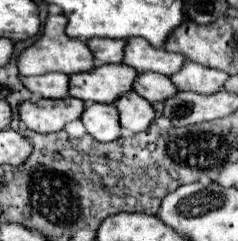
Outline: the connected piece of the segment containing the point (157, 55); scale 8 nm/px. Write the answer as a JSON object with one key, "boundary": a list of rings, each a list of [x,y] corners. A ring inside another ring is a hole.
{"boundary":[[[128,38],[124,46],[124,64],[134,68],[136,72],[160,72],[170,76],[178,72],[180,64],[184,64],[184,56],[170,54],[164,48],[152,48],[146,40]]]}

